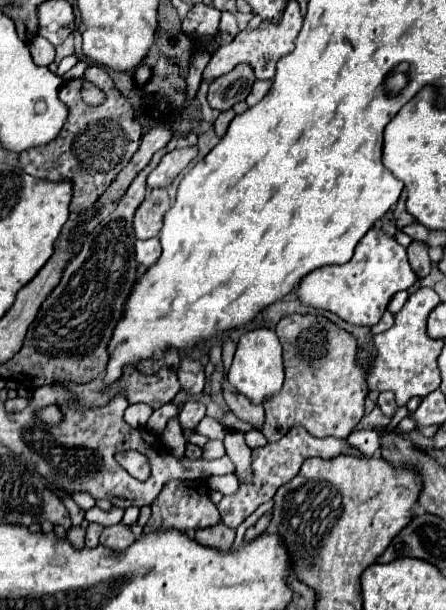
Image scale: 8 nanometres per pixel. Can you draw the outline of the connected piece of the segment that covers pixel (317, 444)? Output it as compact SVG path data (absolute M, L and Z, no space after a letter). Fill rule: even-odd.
M293 427L283 439L253 449L253 481L251 483L241 483L241 487L239 487L239 491L235 495L229 495L229 497L221 499L221 503L217 505L217 509L221 513L221 521L227 527L237 529L261 503L267 503L269 499L273 499L275 491L281 485L285 485L287 481L291 481L299 473L299 467L303 465L305 459L309 459L309 457L333 459L333 457L339 457L339 455L365 457L359 449L351 447L347 443L347 439L335 439L335 437L317 439L317 437L309 435L303 427Z

